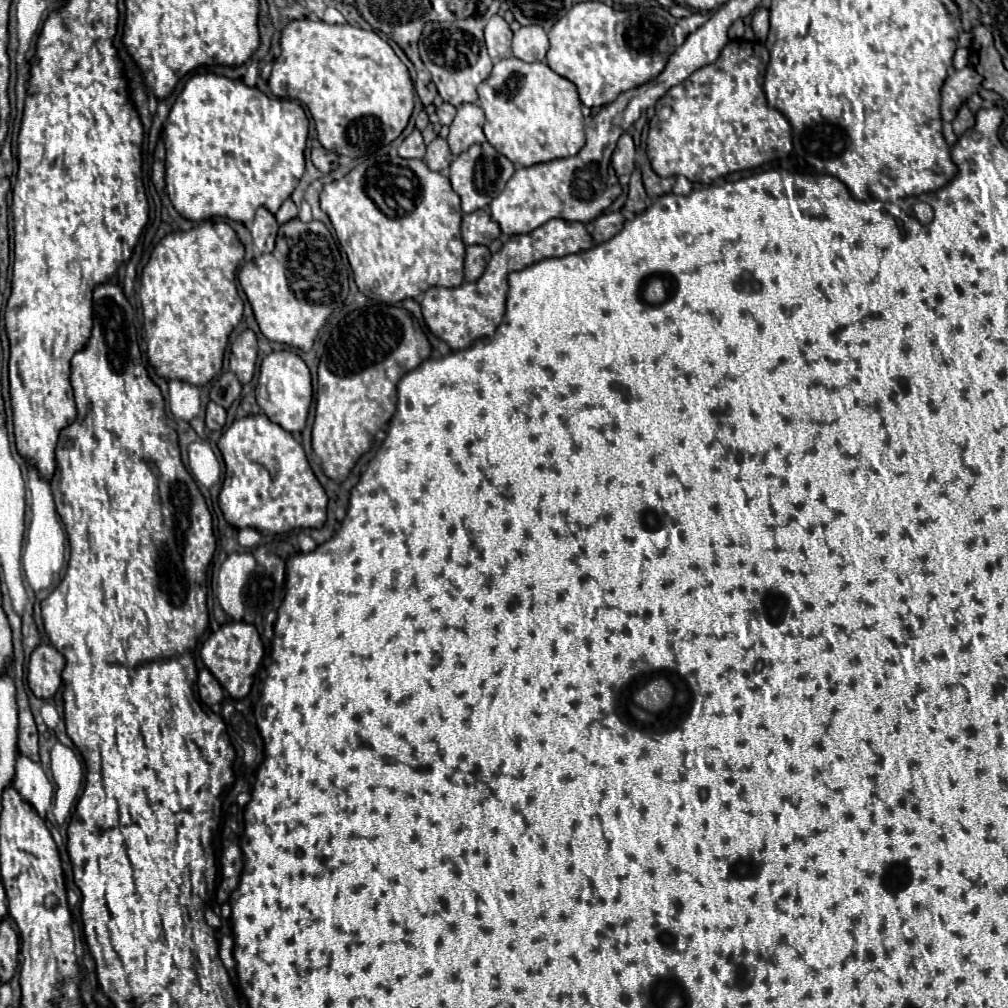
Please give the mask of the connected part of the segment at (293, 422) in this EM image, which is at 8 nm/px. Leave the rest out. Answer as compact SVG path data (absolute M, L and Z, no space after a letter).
M274 351L266 355L260 365L256 401L272 423L280 425L288 433L300 433L306 425L308 409L312 403L312 379L306 363L292 351Z

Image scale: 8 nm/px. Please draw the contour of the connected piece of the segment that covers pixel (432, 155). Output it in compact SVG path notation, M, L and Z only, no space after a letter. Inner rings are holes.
M436 137L428 147L426 147L426 157L424 157L424 163L432 169L432 171L438 171L438 173L446 173L450 163L452 163L454 155L450 153L450 147L444 139Z

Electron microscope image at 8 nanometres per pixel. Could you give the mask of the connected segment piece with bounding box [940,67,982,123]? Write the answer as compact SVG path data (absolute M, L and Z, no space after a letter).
M964 67L960 71L952 71L944 85L942 85L942 121L952 121L960 109L960 105L978 91L982 83L982 77L972 69L972 67Z

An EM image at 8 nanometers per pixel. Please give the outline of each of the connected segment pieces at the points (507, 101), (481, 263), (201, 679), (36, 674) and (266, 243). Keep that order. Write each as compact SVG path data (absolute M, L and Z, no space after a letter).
M516 57L500 59L490 77L478 85L480 107L486 113L484 135L514 165L536 165L572 157L584 147L584 117L576 87L546 63L524 63Z
M484 245L466 247L466 259L464 259L466 281L476 281L484 273L484 267L488 265L488 259L490 259L488 247L484 247Z
M208 669L200 671L200 675L198 675L198 695L200 695L202 703L206 703L208 707L220 703L224 697L220 683L216 681L216 677Z
M38 645L28 663L28 685L38 699L52 699L62 685L64 657L52 645Z
M260 207L256 211L254 223L250 225L250 233L252 233L254 245L258 247L258 251L270 253L274 249L274 241L276 241L276 233L278 233L276 217L266 207Z

